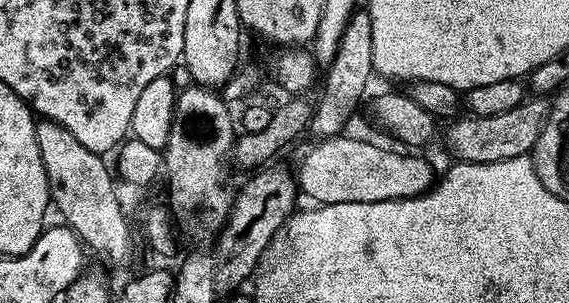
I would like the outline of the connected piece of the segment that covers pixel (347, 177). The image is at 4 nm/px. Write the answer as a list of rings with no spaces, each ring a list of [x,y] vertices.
[[[338,134],[328,138],[318,139],[301,156],[301,161],[295,167],[297,187],[305,192],[318,205],[338,204],[339,202],[400,202],[403,198],[421,196],[434,187],[433,168],[421,156],[404,156],[401,152],[392,152],[389,148],[380,148],[369,140],[356,140],[353,136]]]

